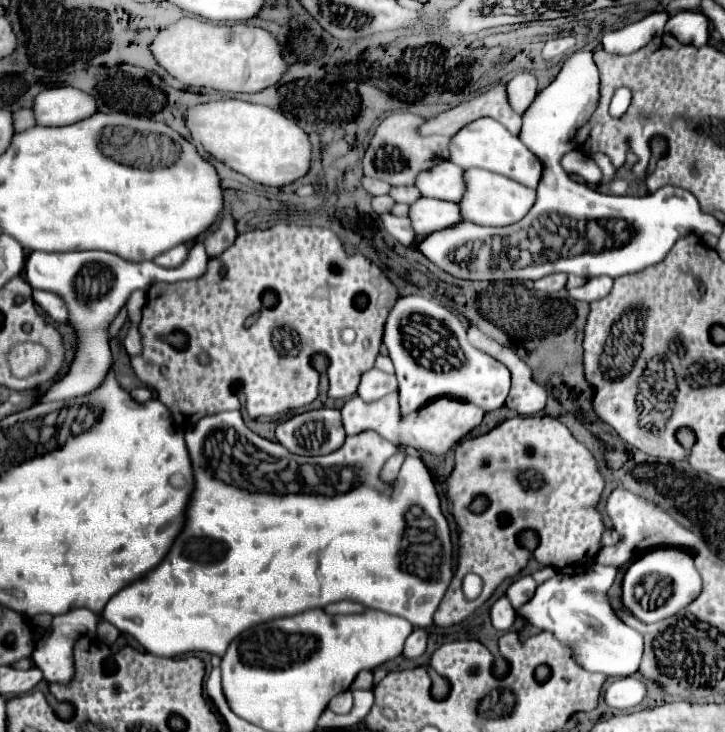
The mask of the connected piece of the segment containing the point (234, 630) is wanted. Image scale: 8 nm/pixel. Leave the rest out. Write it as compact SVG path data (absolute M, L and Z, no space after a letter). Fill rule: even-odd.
M223 411L219 415L207 415L203 417L191 431L185 433L185 443L187 443L187 449L189 449L189 457L191 457L191 465L193 465L193 479L195 479L195 487L193 487L193 493L189 497L189 505L185 509L185 523L183 523L183 529L181 533L177 535L175 543L171 545L169 553L165 555L165 559L153 569L149 571L145 577L129 583L127 587L123 587L119 593L115 593L109 603L105 605L101 615L97 615L87 608L73 609L65 615L59 615L53 618L51 627L47 629L47 633L39 639L39 643L35 645L35 651L31 655L33 663L43 671L43 677L47 683L69 683L73 679L73 645L77 639L85 635L95 635L96 627L101 619L107 619L109 623L113 623L121 633L129 633L131 637L135 637L149 653L153 655L159 655L159 657L175 657L175 655L181 655L181 653L189 653L189 651L205 651L205 653L211 653L211 655L223 655L227 645L235 639L235 635L239 635L243 629L247 627L253 627L253 625L259 625L259 623L265 623L265 621L271 621L275 617L289 617L289 615L297 615L297 613L303 613L307 609L323 609L327 603L333 603L333 601L341 601L341 599L349 599L349 601L357 601L365 607L373 607L373 609L379 609L379 611L385 611L385 613L391 613L391 615L397 615L397 617L403 617L407 619L413 627L431 627L433 625L433 613L435 609L439 607L439 601L443 599L449 583L451 583L451 577L453 577L453 571L451 571L451 537L449 537L449 525L447 525L447 519L443 517L441 513L441 503L439 503L439 495L437 495L437 489L435 489L435 483L429 475L429 469L425 467L425 463L419 459L419 457L413 457L413 455L407 455L405 461L403 461L403 467L399 471L399 477L395 479L393 485L385 485L381 479L379 479L379 471L383 467L383 463L387 461L387 457L395 455L397 453L397 447L393 443L387 443L383 437L379 437L375 431L365 431L365 433L359 433L355 437L347 437L345 445L341 449L337 449L335 453L329 453L329 455L323 455L323 457L317 457L317 459L311 459L311 457L299 457L291 451L287 451L281 443L273 443L273 441L267 441L259 435L255 435L245 423L243 423L243 417L239 411ZM413 507L421 507L423 513L427 517L431 517L431 521L435 523L435 537L441 545L441 555L439 559L431 561L431 565L425 569L425 575L415 575L415 573L409 573L401 567L401 557L399 557L399 551L401 551L401 539L403 539L403 533L405 533L405 513Z

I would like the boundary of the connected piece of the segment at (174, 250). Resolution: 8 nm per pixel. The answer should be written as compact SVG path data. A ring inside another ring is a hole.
M175 245L169 251L163 251L161 255L157 255L153 259L153 263L161 265L161 267L179 267L187 257L187 247L185 245Z

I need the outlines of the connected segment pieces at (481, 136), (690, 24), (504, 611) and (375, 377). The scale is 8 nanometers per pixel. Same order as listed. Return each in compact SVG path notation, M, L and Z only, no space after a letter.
M481 117L477 121L471 121L451 139L449 161L463 169L481 167L487 171L495 171L499 175L507 175L509 179L515 179L525 187L537 187L541 179L541 161L531 151L527 151L527 147L519 141L519 137L511 135L499 121L491 117Z
M679 11L667 21L665 33L671 33L685 45L703 47L709 41L709 21L699 11Z
M501 597L499 601L495 601L495 605L491 607L491 623L497 631L509 631L513 621L515 621L515 609L511 607L507 597Z
M369 369L363 377L361 377L361 383L359 383L359 389L357 389L357 395L363 399L363 401L377 401L381 399L383 395L391 393L397 389L397 379L395 375L387 375L383 371L377 371L377 369Z

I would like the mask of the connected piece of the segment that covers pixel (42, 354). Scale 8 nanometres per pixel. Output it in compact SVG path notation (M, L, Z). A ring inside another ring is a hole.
M17 343L9 351L9 367L13 377L27 379L47 363L47 351L37 343Z

